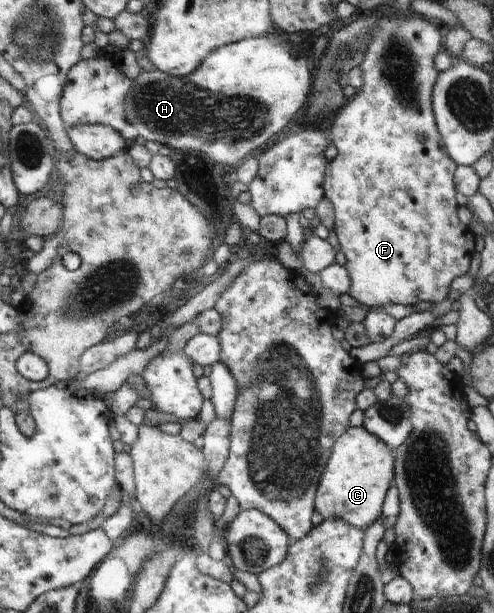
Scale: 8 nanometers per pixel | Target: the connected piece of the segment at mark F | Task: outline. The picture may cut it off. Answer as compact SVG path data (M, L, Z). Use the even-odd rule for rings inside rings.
M380 16L376 20L374 30L370 30L370 38L366 44L366 56L360 64L362 70L362 88L352 96L336 114L328 134L332 142L331 157L327 161L324 177L324 196L334 206L334 218L338 242L341 251L346 256L347 262L343 266L350 276L350 290L347 292L356 300L369 309L378 309L387 304L406 304L416 306L419 302L438 303L448 298L450 284L454 278L466 274L472 264L474 254L474 236L468 232L468 228L458 220L458 204L456 204L456 192L452 184L452 174L456 168L456 162L443 150L442 134L437 128L436 115L433 112L433 89L437 82L438 70L434 68L434 58L440 52L440 32L438 28L420 18L420 16Z

